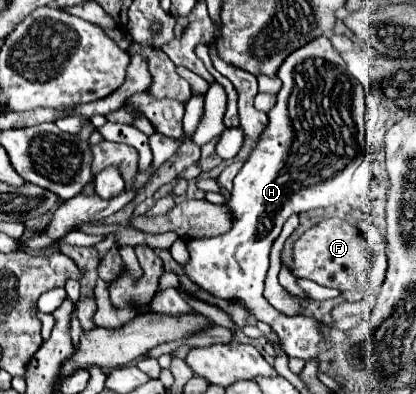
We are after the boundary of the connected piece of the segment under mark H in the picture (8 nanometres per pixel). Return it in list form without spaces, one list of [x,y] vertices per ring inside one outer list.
[[[326,34],[310,40],[306,46],[294,50],[286,62],[278,68],[278,78],[282,80],[282,90],[278,92],[276,106],[268,112],[268,128],[256,142],[252,154],[240,168],[238,176],[234,178],[234,188],[230,194],[230,200],[226,202],[232,210],[232,230],[214,238],[202,238],[202,240],[188,240],[188,252],[190,262],[186,264],[186,274],[190,280],[194,280],[200,288],[208,290],[214,296],[238,300],[242,302],[258,320],[268,322],[282,344],[282,350],[288,356],[296,356],[302,360],[310,360],[314,356],[320,356],[326,348],[332,346],[332,342],[322,342],[322,336],[318,332],[318,324],[310,316],[298,316],[288,318],[284,314],[278,314],[268,300],[262,296],[264,292],[264,278],[268,272],[268,254],[272,248],[272,242],[278,238],[282,224],[296,212],[312,210],[312,208],[326,208],[340,202],[342,196],[338,196],[340,184],[344,184],[350,176],[340,176],[340,172],[348,166],[360,166],[366,154],[366,120],[364,120],[364,86],[348,76],[346,62],[342,56],[334,50],[330,38]]]

